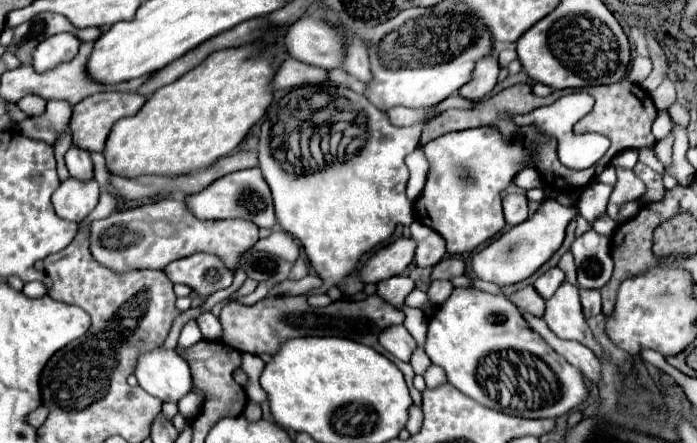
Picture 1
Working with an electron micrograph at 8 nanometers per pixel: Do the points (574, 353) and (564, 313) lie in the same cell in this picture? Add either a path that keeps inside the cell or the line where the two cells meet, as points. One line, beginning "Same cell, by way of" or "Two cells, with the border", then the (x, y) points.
Two cells, with the border (543, 317), (546, 324), (548, 324), (548, 328), (558, 338), (577, 340), (584, 344), (584, 346), (588, 346), (597, 355)

